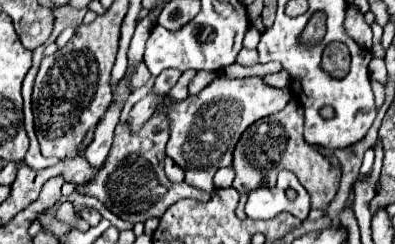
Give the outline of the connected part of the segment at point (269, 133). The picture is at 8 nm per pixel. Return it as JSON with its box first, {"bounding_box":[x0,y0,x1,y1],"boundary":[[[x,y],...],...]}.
{"bounding_box":[233,101,341,211],"boundary":[[[289,101],[283,111],[259,119],[245,131],[233,153],[233,169],[235,169],[233,187],[239,193],[249,193],[257,187],[273,187],[277,173],[281,169],[293,171],[299,183],[309,191],[313,209],[321,209],[321,211],[325,211],[329,201],[335,197],[341,179],[341,171],[335,165],[331,165],[329,159],[325,159],[315,147],[305,143],[303,107],[297,101]]]}

